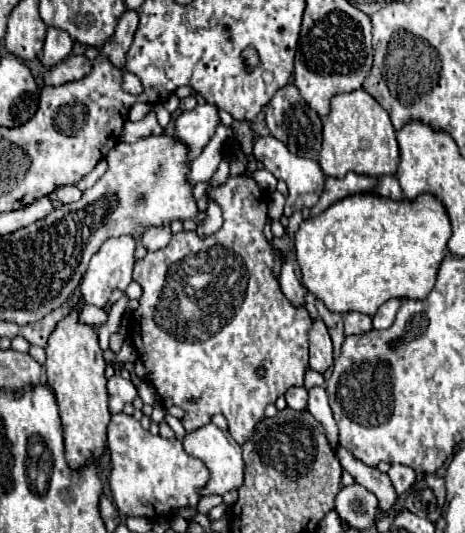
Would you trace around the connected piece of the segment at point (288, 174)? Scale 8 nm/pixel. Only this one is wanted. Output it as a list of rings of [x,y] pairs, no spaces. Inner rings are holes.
[[[268,136],[268,138],[258,138],[254,142],[254,158],[260,160],[264,164],[266,170],[270,170],[276,178],[284,180],[286,186],[288,186],[288,196],[286,196],[286,206],[284,206],[284,216],[290,218],[296,210],[304,210],[304,208],[312,208],[322,190],[324,190],[324,172],[320,168],[320,164],[316,160],[310,160],[310,158],[302,158],[302,156],[296,156],[292,154],[284,142],[276,140],[274,136]]]

